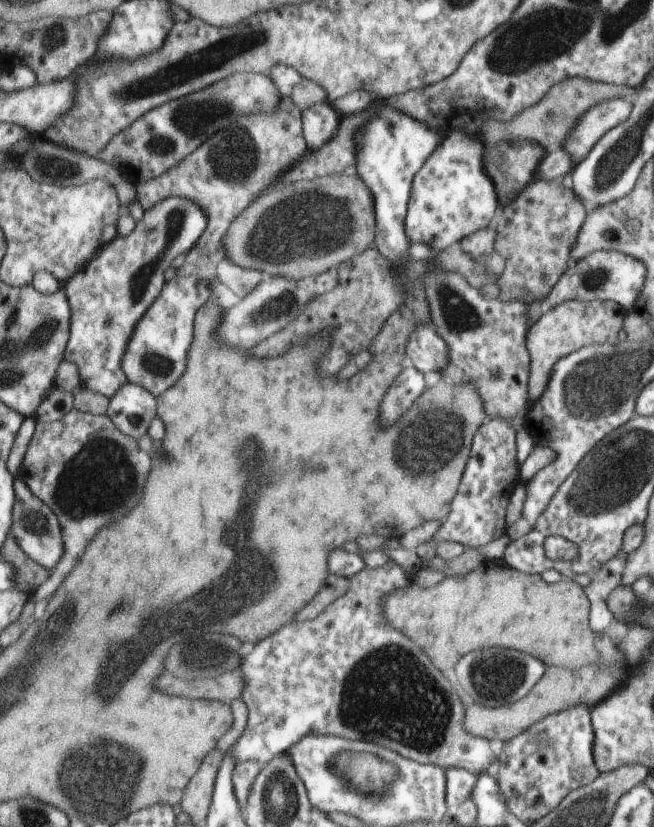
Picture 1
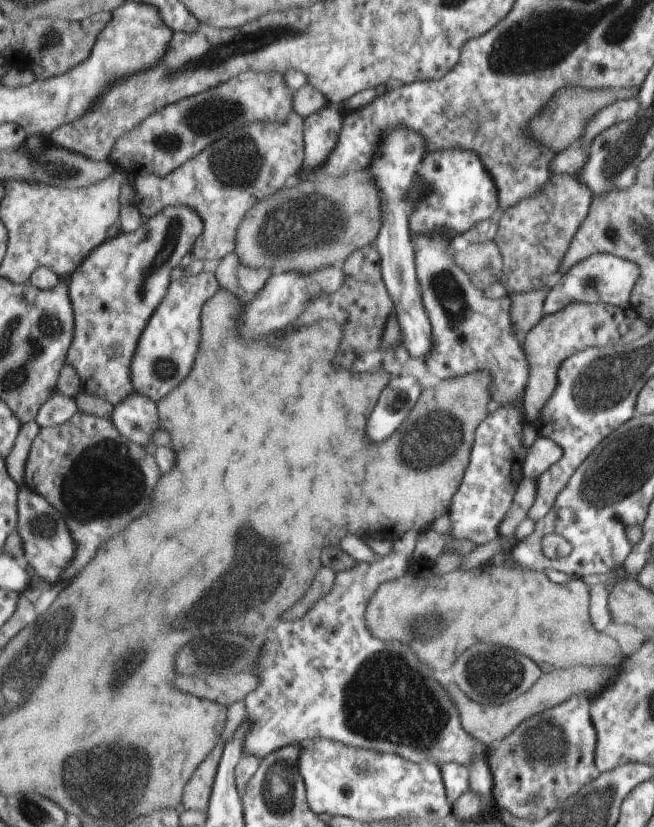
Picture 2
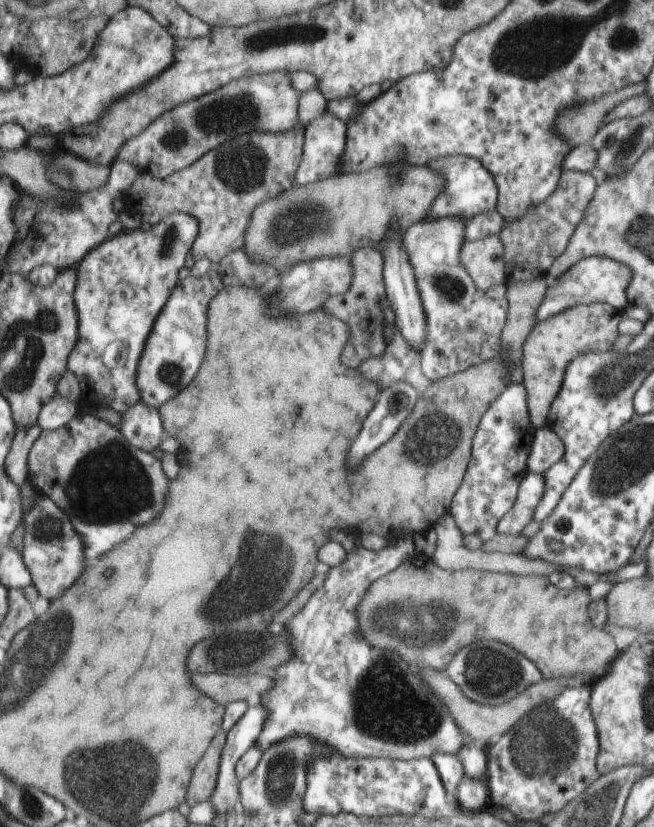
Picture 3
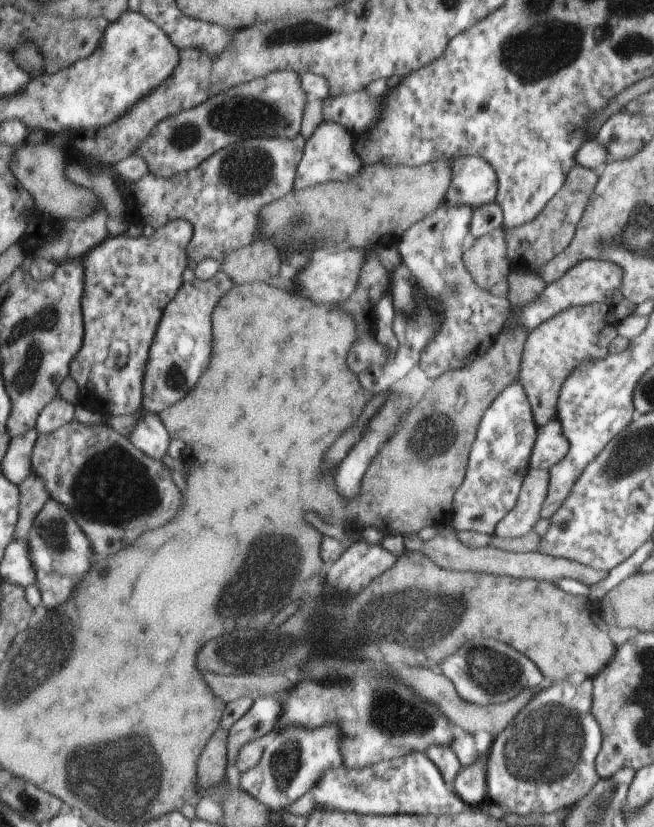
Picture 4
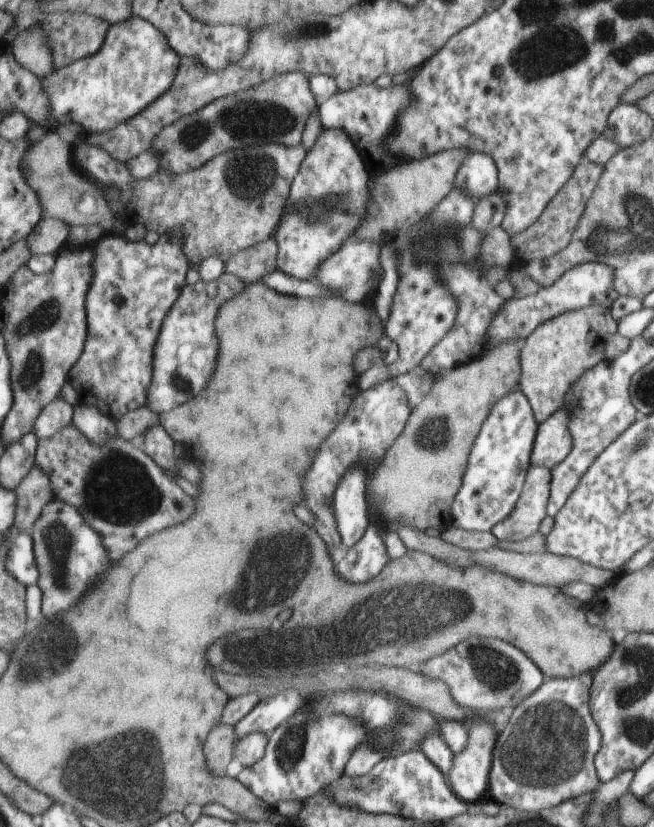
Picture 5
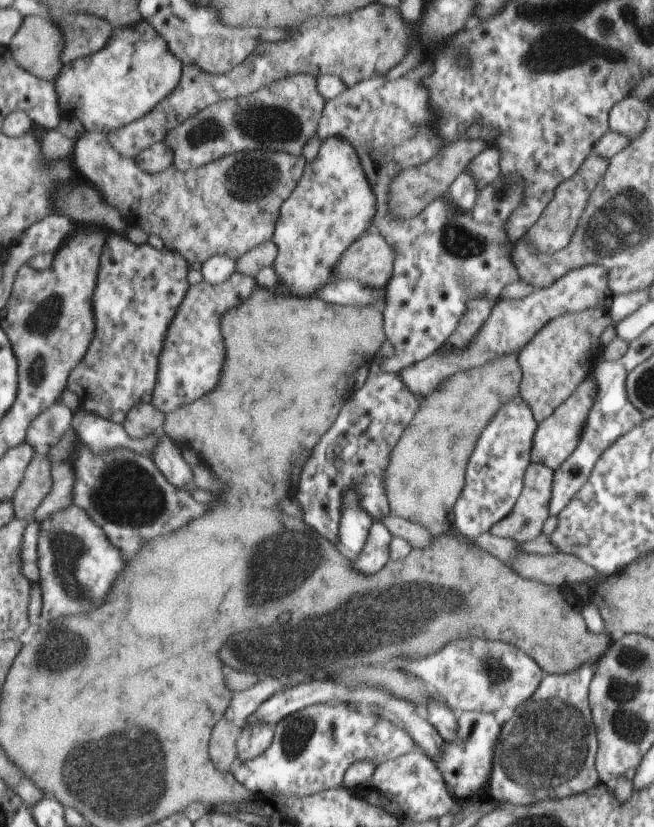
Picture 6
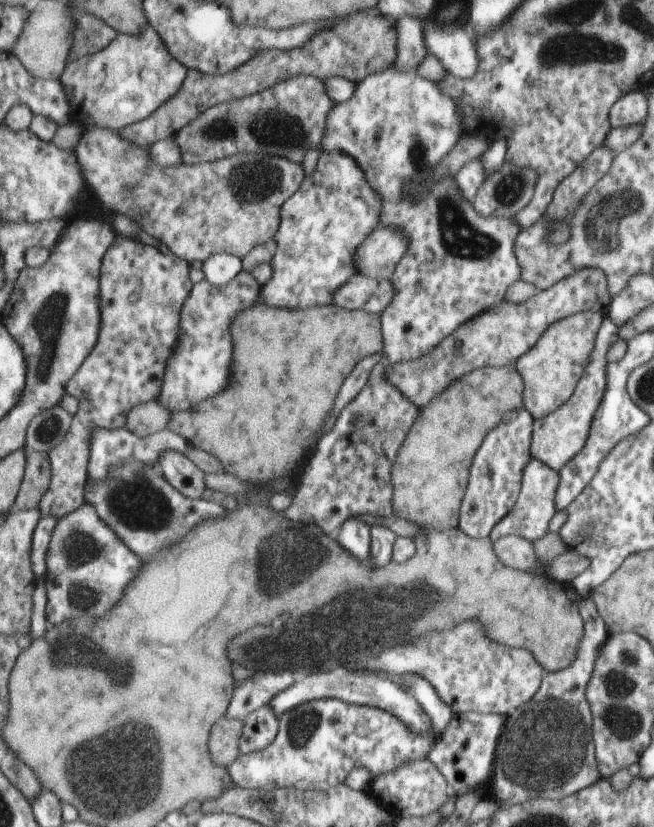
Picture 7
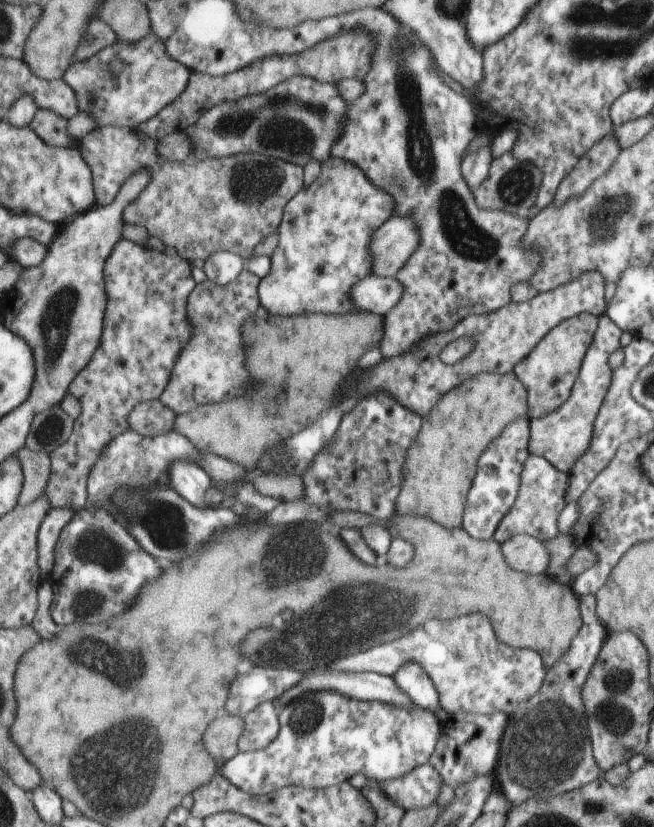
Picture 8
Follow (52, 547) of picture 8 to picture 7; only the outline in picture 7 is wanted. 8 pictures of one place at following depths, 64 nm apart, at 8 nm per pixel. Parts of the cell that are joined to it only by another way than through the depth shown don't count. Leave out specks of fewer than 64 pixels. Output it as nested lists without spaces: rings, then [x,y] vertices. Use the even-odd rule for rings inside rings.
[[[59,517],[41,518],[34,530],[32,540],[32,569],[37,580],[45,578],[48,572],[46,558],[51,548],[52,534],[55,533]]]

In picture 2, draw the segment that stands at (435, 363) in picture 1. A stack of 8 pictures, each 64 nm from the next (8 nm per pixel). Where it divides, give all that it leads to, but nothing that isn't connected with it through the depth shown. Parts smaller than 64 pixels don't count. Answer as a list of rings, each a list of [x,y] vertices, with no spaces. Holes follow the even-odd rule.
[[[397,128],[397,130],[393,130],[393,134],[385,134],[385,150],[381,150],[381,154],[377,154],[377,158],[373,158],[373,162],[369,162],[369,170],[367,170],[370,177],[373,178],[373,182],[377,182],[377,190],[379,190],[381,222],[374,245],[380,255],[384,286],[391,295],[392,301],[396,303],[396,309],[392,313],[397,315],[400,322],[404,351],[409,357],[422,363],[432,349],[432,327],[420,301],[413,248],[409,241],[411,234],[407,226],[408,200],[406,195],[410,192],[417,164],[422,161],[421,158],[425,152],[428,152],[425,148],[425,140],[417,132]]]

